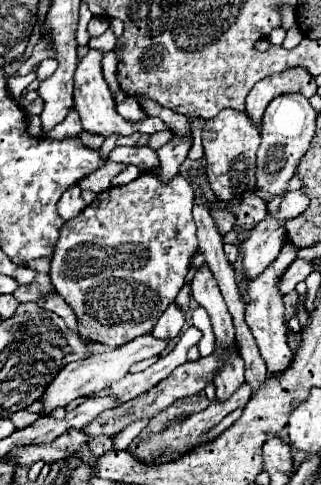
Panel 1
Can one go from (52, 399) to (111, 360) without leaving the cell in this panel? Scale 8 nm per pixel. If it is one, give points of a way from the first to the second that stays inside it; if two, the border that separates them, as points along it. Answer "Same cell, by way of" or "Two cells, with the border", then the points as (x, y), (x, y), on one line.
Same cell, by way of (102, 368)

